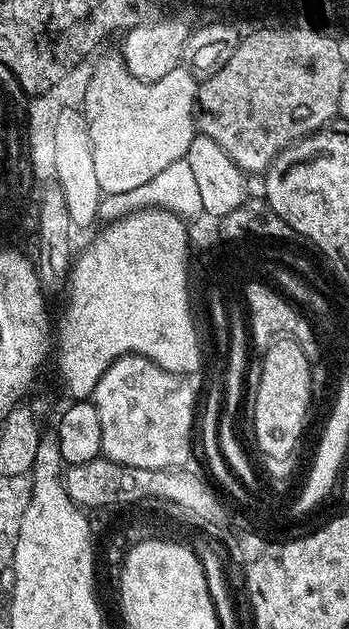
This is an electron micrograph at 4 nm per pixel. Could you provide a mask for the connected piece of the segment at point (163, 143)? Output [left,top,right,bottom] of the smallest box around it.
[81,57,199,194]

